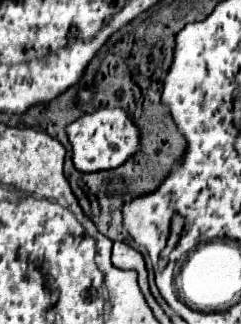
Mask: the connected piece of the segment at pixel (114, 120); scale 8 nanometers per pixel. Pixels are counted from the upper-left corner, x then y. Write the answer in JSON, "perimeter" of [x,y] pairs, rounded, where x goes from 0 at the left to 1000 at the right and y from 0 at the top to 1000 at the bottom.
{"perimeter":[[[415,333],[382,352],[349,352],[307,370],[282,395],[282,426],[299,444],[299,494],[332,531],[415,531],[490,519],[523,488],[573,463],[573,401],[498,333]]]}

